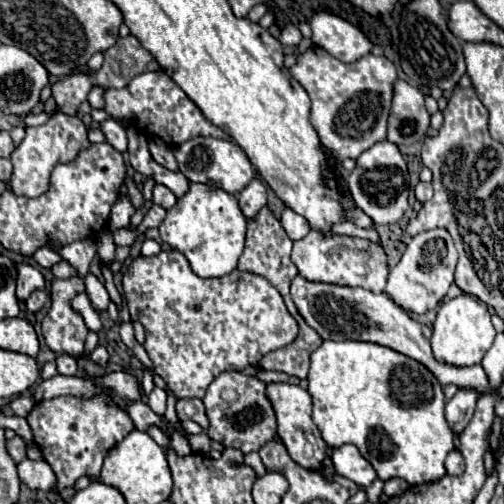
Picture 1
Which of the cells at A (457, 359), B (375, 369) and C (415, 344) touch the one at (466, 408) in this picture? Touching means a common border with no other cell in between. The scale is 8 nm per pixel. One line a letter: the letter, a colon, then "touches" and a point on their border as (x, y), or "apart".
A: apart
B: touches (446, 418)
C: touches (470, 388)

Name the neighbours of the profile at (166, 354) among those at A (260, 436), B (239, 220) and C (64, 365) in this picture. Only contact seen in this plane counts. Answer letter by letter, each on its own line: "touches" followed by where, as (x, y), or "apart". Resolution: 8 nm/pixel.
A: touches (218, 375)
B: touches (194, 271)
C: apart

